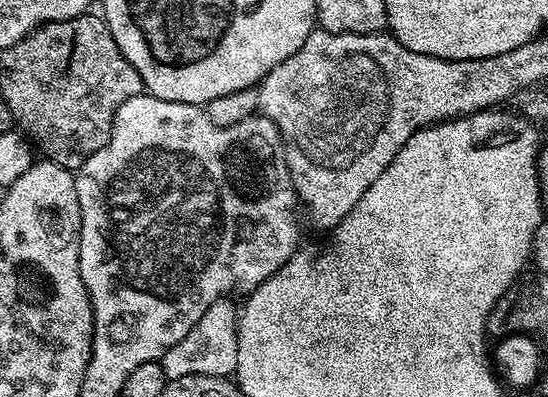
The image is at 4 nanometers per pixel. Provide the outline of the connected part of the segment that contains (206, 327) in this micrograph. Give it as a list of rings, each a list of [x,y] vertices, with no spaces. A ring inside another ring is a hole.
[[[220,298],[208,306],[204,318],[188,330],[188,334],[179,344],[172,346],[163,354],[160,361],[167,381],[176,378],[188,378],[192,374],[208,374],[209,376],[234,376],[236,358],[238,357],[238,318],[239,309],[234,308],[233,299]]]

